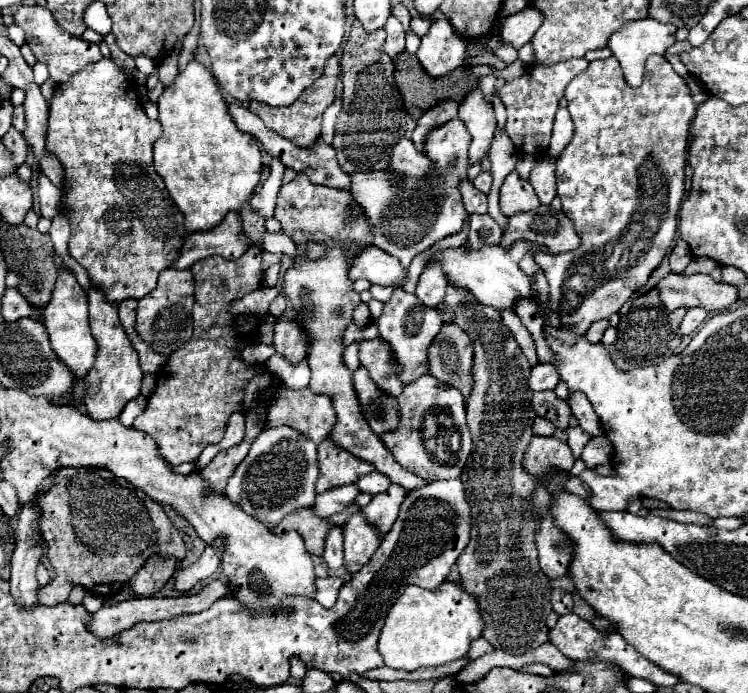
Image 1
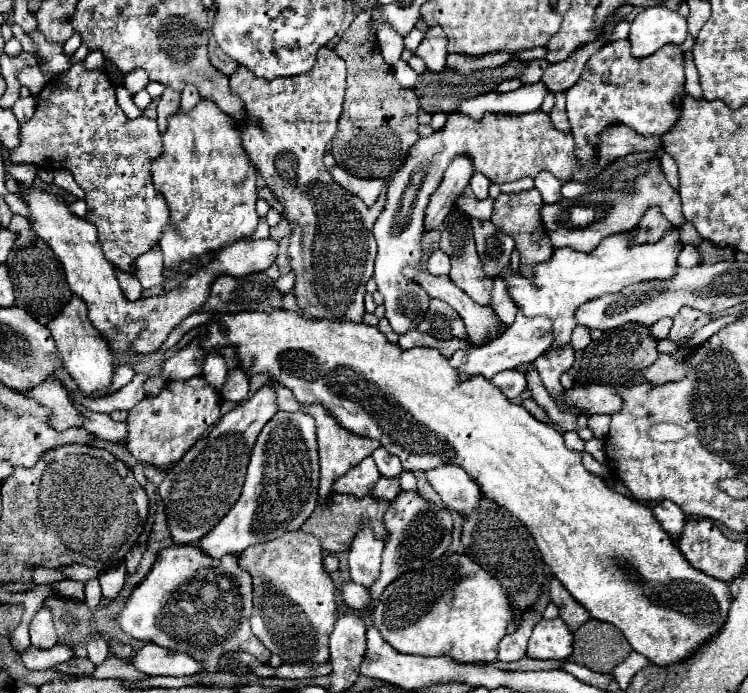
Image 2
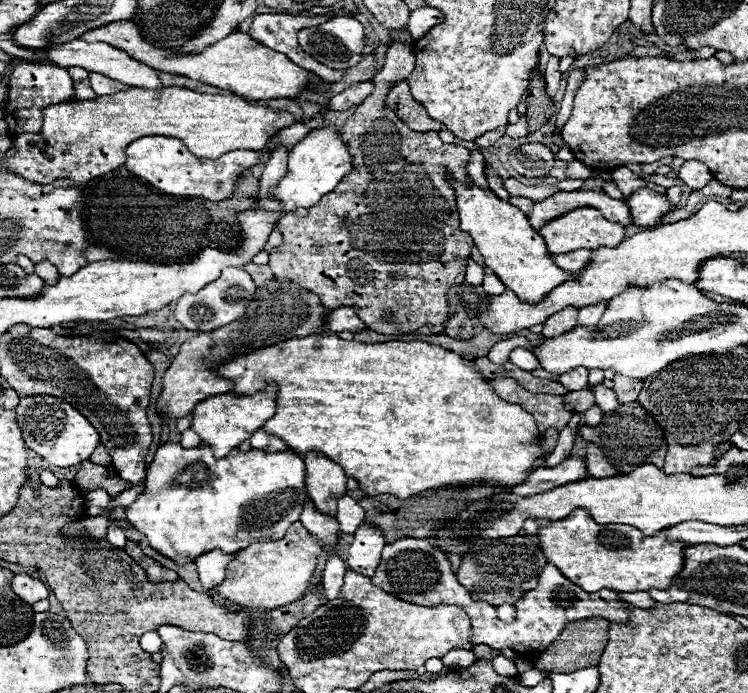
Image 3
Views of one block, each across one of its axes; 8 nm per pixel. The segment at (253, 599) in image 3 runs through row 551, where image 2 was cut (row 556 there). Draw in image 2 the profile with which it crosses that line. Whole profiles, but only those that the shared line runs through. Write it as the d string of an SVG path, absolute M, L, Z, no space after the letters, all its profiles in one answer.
M302 530L286 532L280 538L246 548L240 554L240 564L254 578L254 616L250 622L252 632L260 638L260 642L272 654L278 654L284 664L310 664L310 666L328 664L330 658L328 636L336 622L338 602L336 602L336 586L322 566L320 540Z

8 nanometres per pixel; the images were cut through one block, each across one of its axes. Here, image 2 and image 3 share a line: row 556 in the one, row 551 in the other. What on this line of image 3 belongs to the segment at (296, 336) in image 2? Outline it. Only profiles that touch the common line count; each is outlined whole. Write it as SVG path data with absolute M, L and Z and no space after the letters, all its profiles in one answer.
M576 508L564 520L556 520L540 528L538 538L548 562L586 592L602 588L614 592L664 590L682 570L686 550L684 542L670 542L664 532L644 536L640 530L628 528L626 524L606 524L600 528L584 508Z

